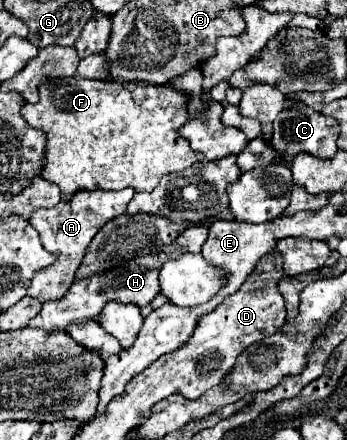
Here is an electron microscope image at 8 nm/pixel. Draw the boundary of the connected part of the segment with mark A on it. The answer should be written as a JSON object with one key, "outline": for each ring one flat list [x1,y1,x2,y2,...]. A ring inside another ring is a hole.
{"outline":[[124,188,118,192,112,190,78,190,72,200,62,200,58,206,54,208,38,208,30,214,30,224,38,230,40,238,42,238,42,246,52,252,58,254,58,260,42,270,36,270,30,288,28,288,28,296,40,300,40,302,48,302,48,300,58,300,66,294,66,290,70,288,70,284,74,282,74,272,78,270,78,266,82,264,86,246,90,244,90,240,94,238,94,234,112,218,124,214,126,204,132,200,134,190,132,188]]}

